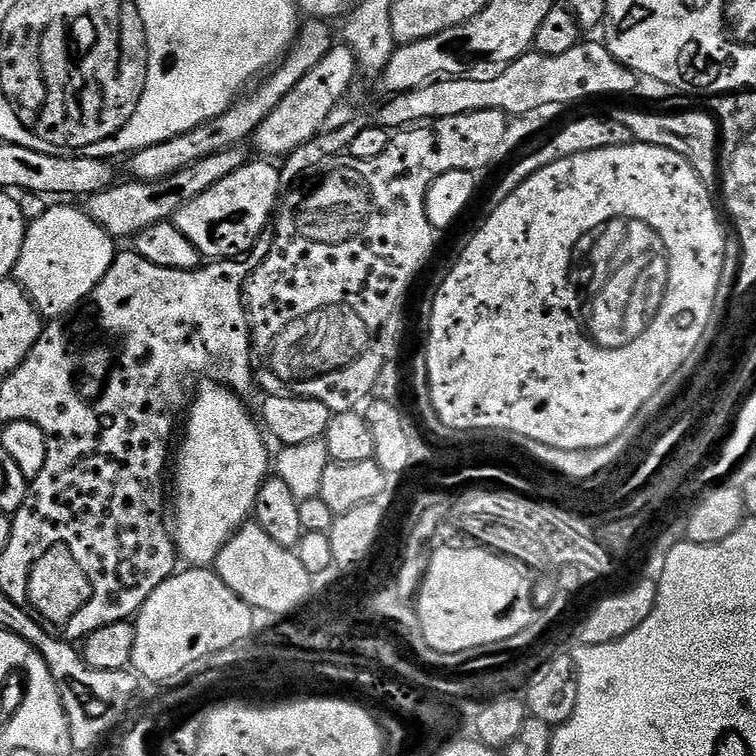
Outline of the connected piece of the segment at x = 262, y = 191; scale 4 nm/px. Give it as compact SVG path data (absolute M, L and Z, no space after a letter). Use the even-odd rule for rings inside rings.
M264 158L244 164L230 178L222 178L218 186L210 186L206 194L198 194L194 202L186 202L174 217L174 223L209 261L234 260L252 251L256 241L265 235L282 196L280 168Z

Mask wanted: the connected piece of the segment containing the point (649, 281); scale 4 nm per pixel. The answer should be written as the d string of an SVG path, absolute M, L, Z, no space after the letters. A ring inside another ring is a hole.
M608 216L608 220L600 220L600 224L592 224L592 228L584 228L576 240L572 240L574 250L568 255L568 307L572 309L571 320L580 322L580 328L588 335L588 344L598 346L600 352L624 352L624 348L632 348L636 338L646 334L646 326L656 324L660 320L660 312L664 312L664 300L668 300L668 288L672 288L672 252L668 249L668 240L660 233L656 224L648 224L648 220L640 220L640 216Z

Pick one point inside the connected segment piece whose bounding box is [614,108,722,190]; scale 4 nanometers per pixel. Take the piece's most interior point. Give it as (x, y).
(695, 136)

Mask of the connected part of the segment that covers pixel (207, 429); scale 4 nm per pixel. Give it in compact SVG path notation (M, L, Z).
M215 382L205 384L187 409L188 429L180 449L178 444L174 452L174 539L179 559L188 566L215 565L222 546L249 523L258 494L270 475L269 441L257 417L255 420L248 413L245 401L232 389Z

